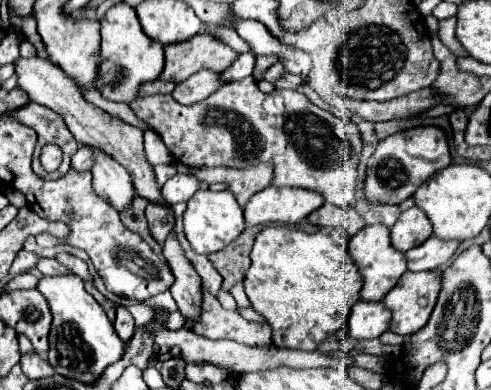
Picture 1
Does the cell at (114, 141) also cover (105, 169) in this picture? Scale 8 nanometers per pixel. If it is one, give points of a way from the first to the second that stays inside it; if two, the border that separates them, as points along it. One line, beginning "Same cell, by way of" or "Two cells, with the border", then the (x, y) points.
Two cells, with the border (92, 148), (99, 148), (103, 153), (110, 156), (111, 159), (114, 159), (115, 163), (126, 168), (131, 176), (137, 195)

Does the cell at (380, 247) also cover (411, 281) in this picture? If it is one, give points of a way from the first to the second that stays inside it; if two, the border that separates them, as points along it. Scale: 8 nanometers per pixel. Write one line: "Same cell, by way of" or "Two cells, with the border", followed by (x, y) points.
Two cells, with the border (383, 302), (386, 294), (396, 286), (398, 280), (407, 271)

